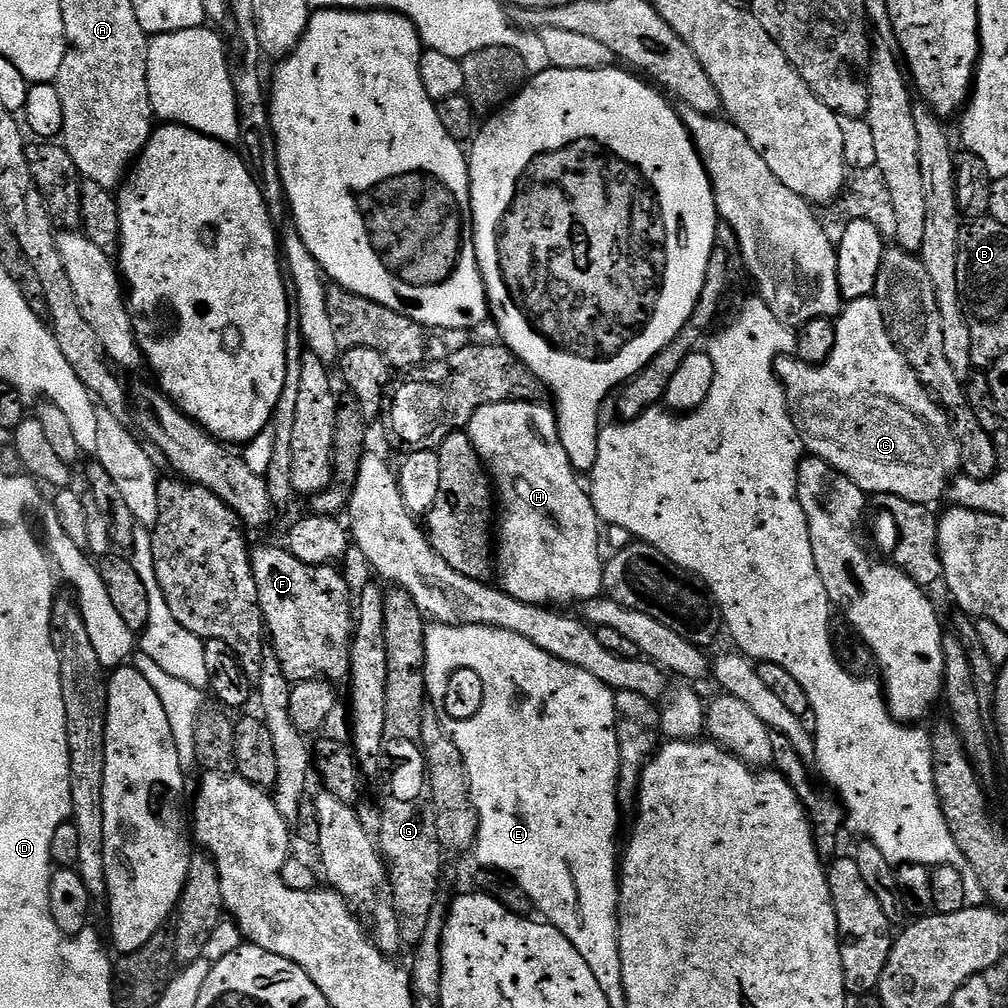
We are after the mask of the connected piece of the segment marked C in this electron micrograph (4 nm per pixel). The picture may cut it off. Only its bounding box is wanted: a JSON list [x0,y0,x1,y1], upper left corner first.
[776,296,961,505]

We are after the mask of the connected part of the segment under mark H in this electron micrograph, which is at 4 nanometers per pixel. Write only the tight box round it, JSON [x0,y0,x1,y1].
[467,400,605,606]

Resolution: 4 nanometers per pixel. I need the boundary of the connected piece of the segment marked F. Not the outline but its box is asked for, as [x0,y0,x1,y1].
[251,547,354,684]

